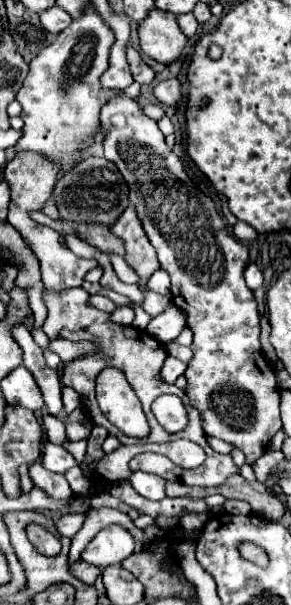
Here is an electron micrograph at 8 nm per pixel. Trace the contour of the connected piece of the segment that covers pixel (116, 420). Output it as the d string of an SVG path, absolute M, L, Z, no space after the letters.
M104 368L96 380L96 398L104 416L126 436L148 436L150 428L140 400L122 372L116 368Z

